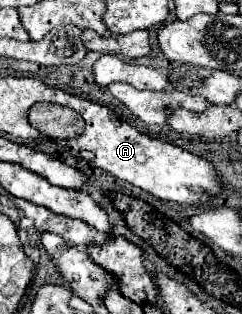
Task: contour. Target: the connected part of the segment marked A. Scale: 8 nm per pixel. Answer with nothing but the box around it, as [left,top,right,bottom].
[23,77,221,206]

